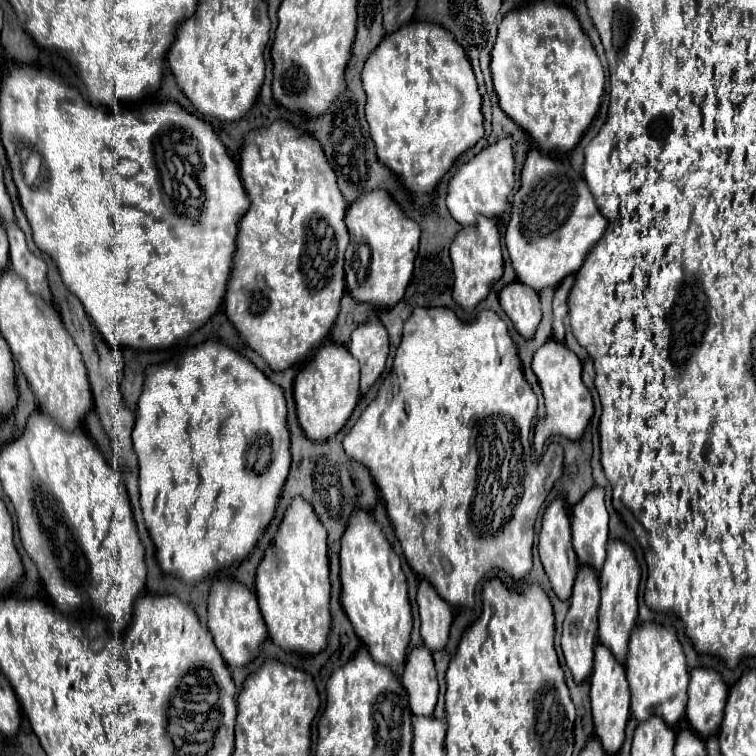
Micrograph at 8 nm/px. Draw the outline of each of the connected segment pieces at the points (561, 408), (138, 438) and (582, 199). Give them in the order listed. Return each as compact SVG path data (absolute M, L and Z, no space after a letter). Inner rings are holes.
M550 338L542 348L536 350L532 368L534 368L534 374L538 376L538 382L544 394L545 413L537 417L533 441L536 456L542 456L546 438L552 434L560 434L568 440L582 438L594 414L594 400L592 400L590 390L582 382L582 362L570 348L556 342L554 338Z
M219 339L205 340L193 347L182 350L170 362L159 363L158 366L150 366L146 370L146 382L144 390L138 402L138 416L136 416L136 426L132 432L134 440L134 450L138 454L138 484L140 484L140 506L144 510L144 520L150 530L150 538L156 546L156 560L160 568L182 580L182 582L200 582L204 578L214 576L220 570L230 568L236 562L246 560L260 538L264 536L266 528L270 526L284 482L288 478L290 470L290 432L286 426L286 400L284 392L278 384L270 382L264 372L260 372L250 360L234 354L224 346L224 342Z
M532 150L522 170L522 188L512 198L510 222L506 226L506 246L522 284L536 288L556 288L564 276L576 274L606 228L586 182L568 164Z

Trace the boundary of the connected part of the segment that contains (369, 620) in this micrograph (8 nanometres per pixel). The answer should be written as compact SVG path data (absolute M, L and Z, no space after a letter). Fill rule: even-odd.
M356 512L342 536L340 580L342 606L354 626L356 636L364 642L372 660L392 668L392 672L398 672L404 666L412 634L408 586L398 556L370 512Z

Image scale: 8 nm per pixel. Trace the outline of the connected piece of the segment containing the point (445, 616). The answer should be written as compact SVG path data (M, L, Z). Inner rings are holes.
M422 580L418 586L418 608L422 620L422 638L426 648L432 652L442 650L448 642L450 624L452 624L452 608L436 594L436 590Z

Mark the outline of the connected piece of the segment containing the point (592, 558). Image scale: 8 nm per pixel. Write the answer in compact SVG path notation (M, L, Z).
M592 488L572 510L572 544L582 566L590 566L600 572L606 560L606 542L608 542L608 510L604 504L604 488Z

